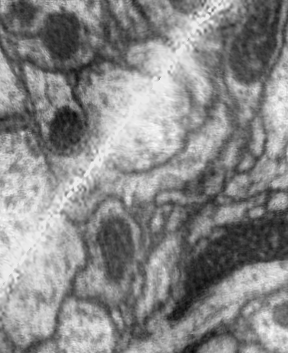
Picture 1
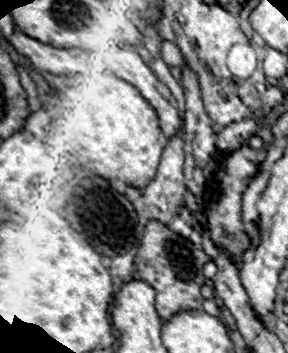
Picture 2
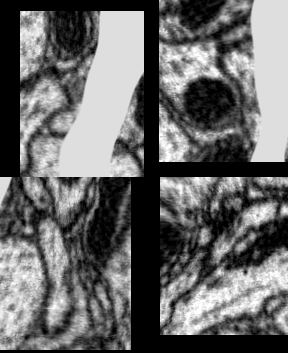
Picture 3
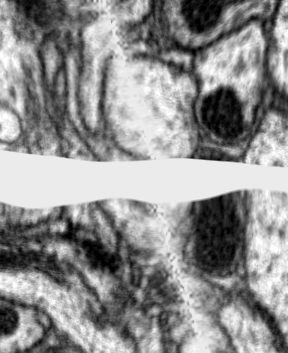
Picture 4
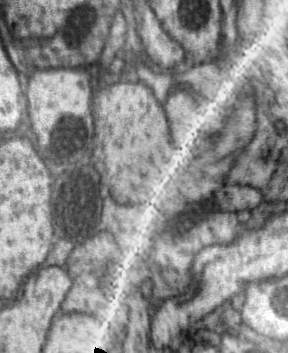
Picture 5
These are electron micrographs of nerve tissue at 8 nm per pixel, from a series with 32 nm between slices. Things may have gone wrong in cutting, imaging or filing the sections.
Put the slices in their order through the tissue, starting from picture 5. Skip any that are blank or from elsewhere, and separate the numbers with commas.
5, 2, 4, 3, 1

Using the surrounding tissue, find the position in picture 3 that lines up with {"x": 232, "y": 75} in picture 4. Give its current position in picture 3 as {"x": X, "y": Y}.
{"x": 185, "y": 73}

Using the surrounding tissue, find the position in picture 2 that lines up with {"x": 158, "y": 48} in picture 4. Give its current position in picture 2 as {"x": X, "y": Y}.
{"x": 52, "y": 100}

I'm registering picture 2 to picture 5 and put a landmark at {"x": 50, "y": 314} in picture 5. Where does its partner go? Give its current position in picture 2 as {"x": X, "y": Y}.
{"x": 156, "y": 333}

